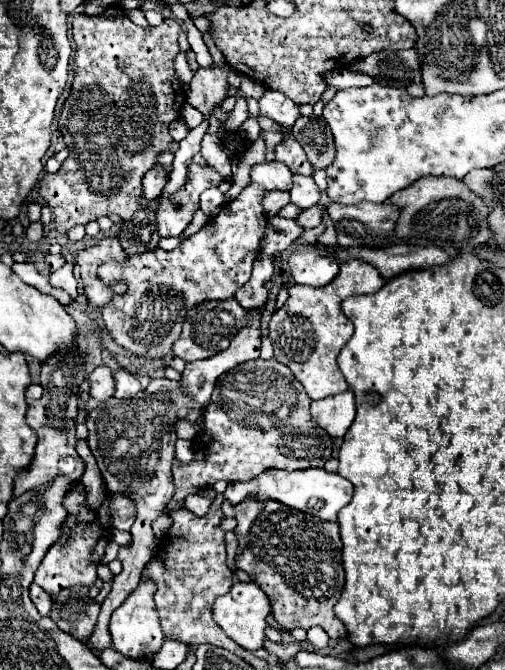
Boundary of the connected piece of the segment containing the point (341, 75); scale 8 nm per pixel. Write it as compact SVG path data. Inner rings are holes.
M338 70L338 72L326 74L326 82L328 82L328 86L336 86L338 90L348 88L348 86L372 86L374 84L374 80L370 80L368 74L348 72L348 70Z

